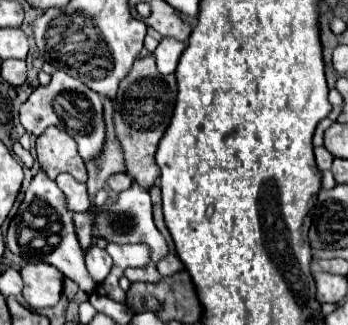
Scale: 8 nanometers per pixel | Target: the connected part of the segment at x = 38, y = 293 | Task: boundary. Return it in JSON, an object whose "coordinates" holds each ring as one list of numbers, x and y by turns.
{"coordinates":[[27,263,23,269,21,269,21,277,25,281,25,287,23,287,23,297,25,301,31,305,31,307,51,307,55,305,59,299,61,299,61,293,63,293,63,275,53,269,51,265,47,263]]}

